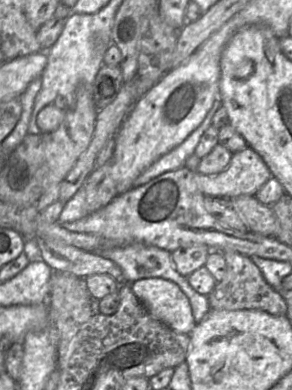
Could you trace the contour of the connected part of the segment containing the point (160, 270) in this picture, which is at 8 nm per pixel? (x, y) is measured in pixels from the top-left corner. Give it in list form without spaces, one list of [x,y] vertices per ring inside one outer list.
[[[134,243],[134,244],[124,246],[124,247],[110,248],[102,252],[92,252],[92,253],[99,253],[101,256],[108,258],[112,260],[113,262],[115,262],[121,268],[127,283],[133,283],[134,281],[138,279],[144,279],[144,278],[164,278],[164,279],[167,279],[167,280],[170,280],[176,283],[179,286],[179,288],[183,291],[183,293],[187,296],[187,298],[189,299],[189,302],[192,308],[192,314],[193,314],[193,317],[196,323],[200,322],[208,314],[209,310],[211,309],[209,306],[208,296],[202,295],[196,292],[192,288],[192,286],[189,284],[188,278],[181,275],[176,270],[174,263],[173,263],[173,259],[172,259],[172,252],[161,249],[157,246],[146,245],[143,243]]]

